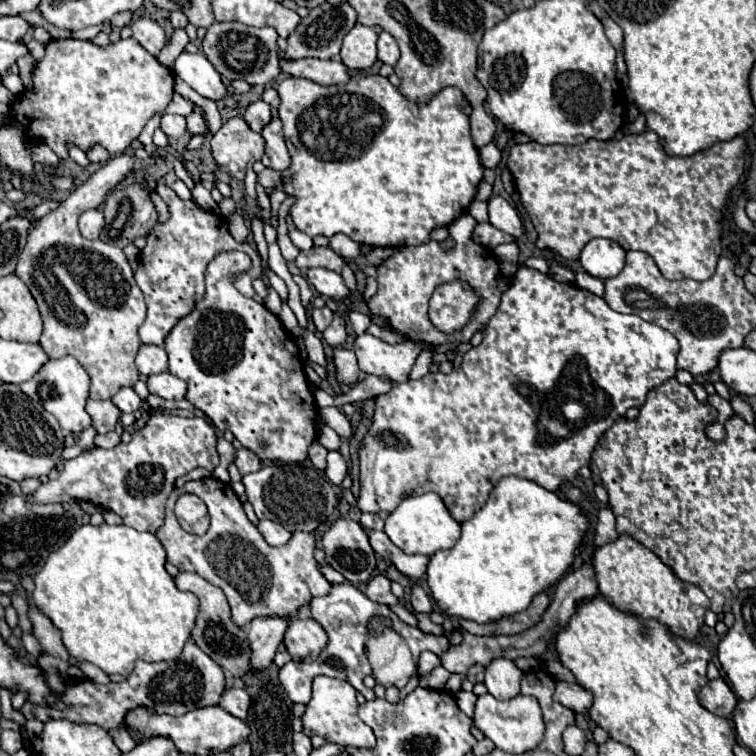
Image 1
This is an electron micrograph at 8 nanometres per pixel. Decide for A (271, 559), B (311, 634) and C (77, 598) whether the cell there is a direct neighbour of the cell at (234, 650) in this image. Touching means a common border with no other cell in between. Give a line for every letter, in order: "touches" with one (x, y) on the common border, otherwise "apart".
A: touches (221, 591)
B: apart
C: touches (197, 599)

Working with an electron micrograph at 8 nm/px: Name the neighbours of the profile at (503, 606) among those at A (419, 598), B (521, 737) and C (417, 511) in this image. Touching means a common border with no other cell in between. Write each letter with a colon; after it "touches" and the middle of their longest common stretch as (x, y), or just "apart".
A: touches (430, 596)
B: apart
C: touches (450, 547)

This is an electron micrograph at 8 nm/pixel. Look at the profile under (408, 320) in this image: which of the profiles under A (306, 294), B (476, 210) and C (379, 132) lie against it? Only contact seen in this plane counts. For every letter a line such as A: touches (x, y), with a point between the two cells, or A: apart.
A: apart
B: touches (472, 217)
C: touches (413, 246)

